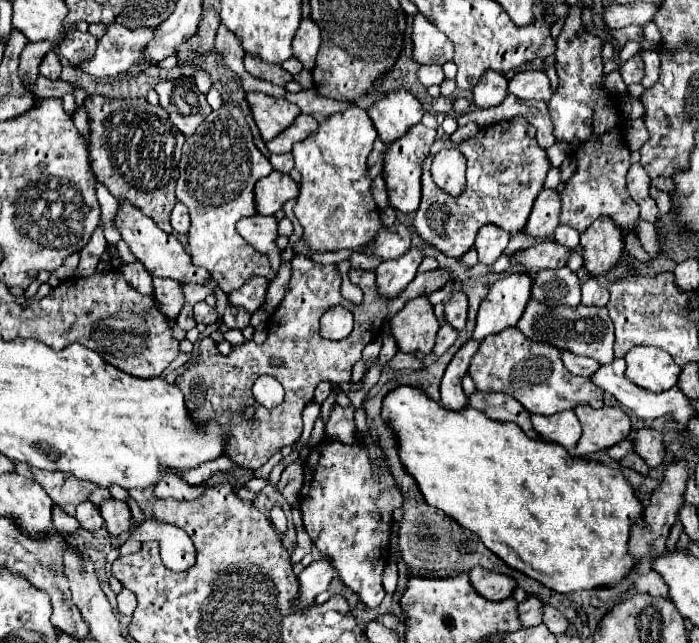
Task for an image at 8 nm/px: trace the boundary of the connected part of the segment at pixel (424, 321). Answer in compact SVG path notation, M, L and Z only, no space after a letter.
M413 298L389 320L393 340L401 352L429 354L439 330L429 298Z

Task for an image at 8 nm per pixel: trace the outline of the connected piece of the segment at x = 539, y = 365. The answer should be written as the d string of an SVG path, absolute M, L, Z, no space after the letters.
M507 328L491 338L485 338L471 358L469 376L481 392L505 392L519 400L529 414L557 414L573 410L573 406L587 404L593 408L603 406L603 390L591 378L573 376L561 362L559 350L553 346L533 344L517 328Z

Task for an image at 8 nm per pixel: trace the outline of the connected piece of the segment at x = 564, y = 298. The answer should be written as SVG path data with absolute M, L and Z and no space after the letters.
M567 266L561 270L543 270L533 284L533 296L551 306L577 306L581 302L581 284Z

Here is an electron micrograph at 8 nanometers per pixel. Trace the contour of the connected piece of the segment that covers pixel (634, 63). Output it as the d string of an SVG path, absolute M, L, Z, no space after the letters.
M633 56L627 62L623 62L621 64L621 76L623 76L625 84L641 82L641 78L643 78L643 60L641 60L641 56Z

